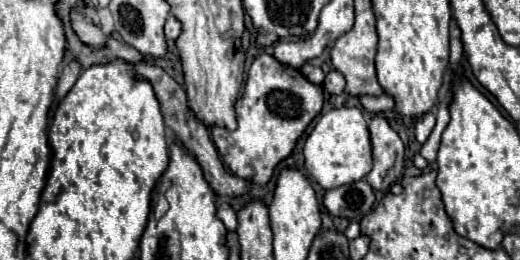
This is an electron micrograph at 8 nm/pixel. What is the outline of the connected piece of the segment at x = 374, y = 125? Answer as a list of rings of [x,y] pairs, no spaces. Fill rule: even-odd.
[[[374,116],[368,122],[368,130],[370,130],[374,166],[366,176],[366,180],[376,192],[388,192],[388,188],[402,176],[404,144],[382,116]]]

